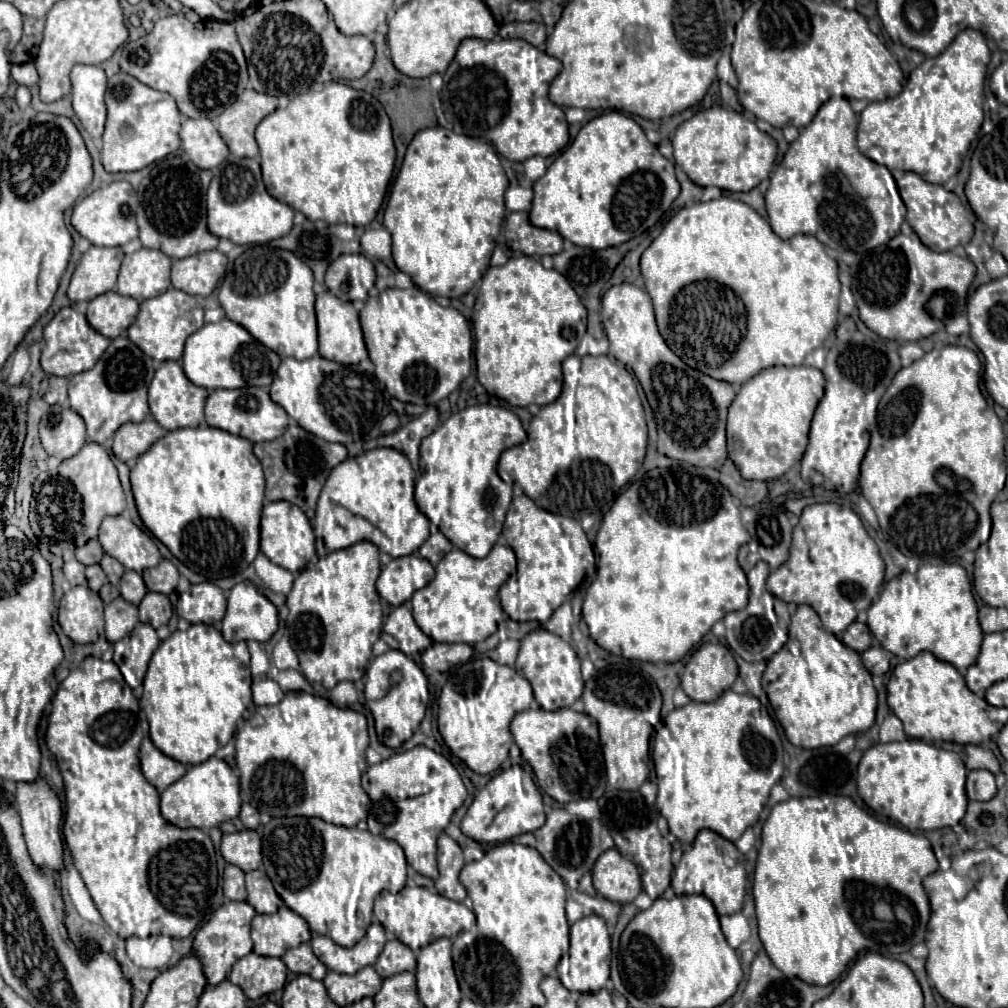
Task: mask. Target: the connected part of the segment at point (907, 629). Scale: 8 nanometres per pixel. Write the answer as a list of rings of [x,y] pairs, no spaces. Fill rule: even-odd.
[[[926,564],[926,566],[920,566],[916,574],[902,572],[898,578],[886,582],[880,598],[872,602],[872,606],[868,608],[868,628],[872,636],[882,644],[882,648],[886,648],[888,652],[904,660],[914,658],[922,650],[928,650],[938,660],[950,662],[958,670],[964,670],[970,664],[974,664],[980,652],[982,636],[984,636],[978,624],[978,608],[972,596],[970,580],[966,570],[960,564],[942,564],[942,566]]]

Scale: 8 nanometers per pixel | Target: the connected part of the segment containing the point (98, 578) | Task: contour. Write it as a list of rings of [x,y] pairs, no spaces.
[[[92,564],[92,566],[86,568],[86,578],[88,578],[88,586],[94,592],[98,592],[102,588],[102,584],[106,582],[106,574],[104,574],[104,570],[98,564]]]

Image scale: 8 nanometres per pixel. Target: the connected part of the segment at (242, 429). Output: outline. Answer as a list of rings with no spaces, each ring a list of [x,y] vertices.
[[[238,388],[238,390],[212,390],[206,400],[206,422],[214,428],[242,436],[250,442],[276,440],[288,428],[288,414],[280,404],[270,400],[266,388]]]

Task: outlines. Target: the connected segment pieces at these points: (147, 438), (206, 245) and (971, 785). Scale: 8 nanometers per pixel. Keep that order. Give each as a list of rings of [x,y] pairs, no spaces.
[[[146,418],[142,422],[126,422],[114,434],[112,452],[122,462],[132,462],[164,434],[166,430],[154,418]]]
[[[182,150],[152,164],[138,188],[138,198],[146,214],[146,220],[138,220],[142,246],[162,250],[172,260],[214,250],[218,238],[206,228],[206,190],[210,180],[212,172],[200,170]]]
[[[972,770],[966,778],[966,794],[970,800],[986,802],[996,794],[996,778],[988,770]]]

